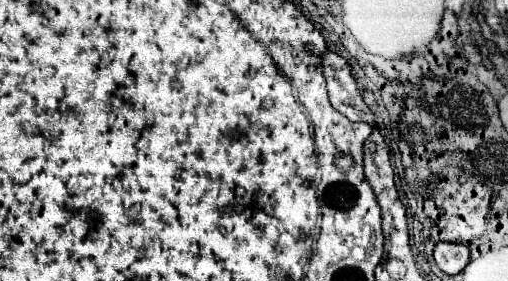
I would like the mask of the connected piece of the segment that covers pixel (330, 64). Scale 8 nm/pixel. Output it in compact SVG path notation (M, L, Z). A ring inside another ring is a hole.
M325 51L319 59L321 59L323 75L327 79L327 91L329 91L331 105L339 113L349 115L351 121L375 123L373 113L369 111L369 107L363 103L359 95L359 89L355 85L355 79L351 77L347 61L341 55L331 53L331 51Z

